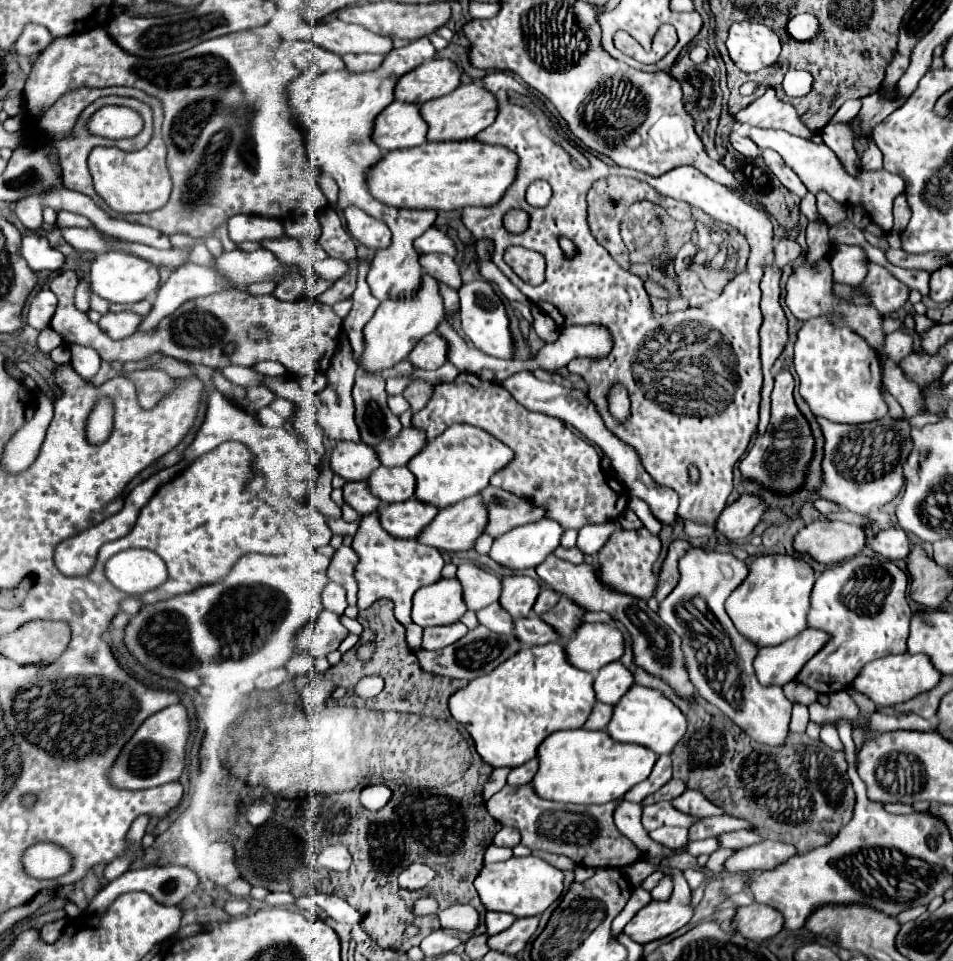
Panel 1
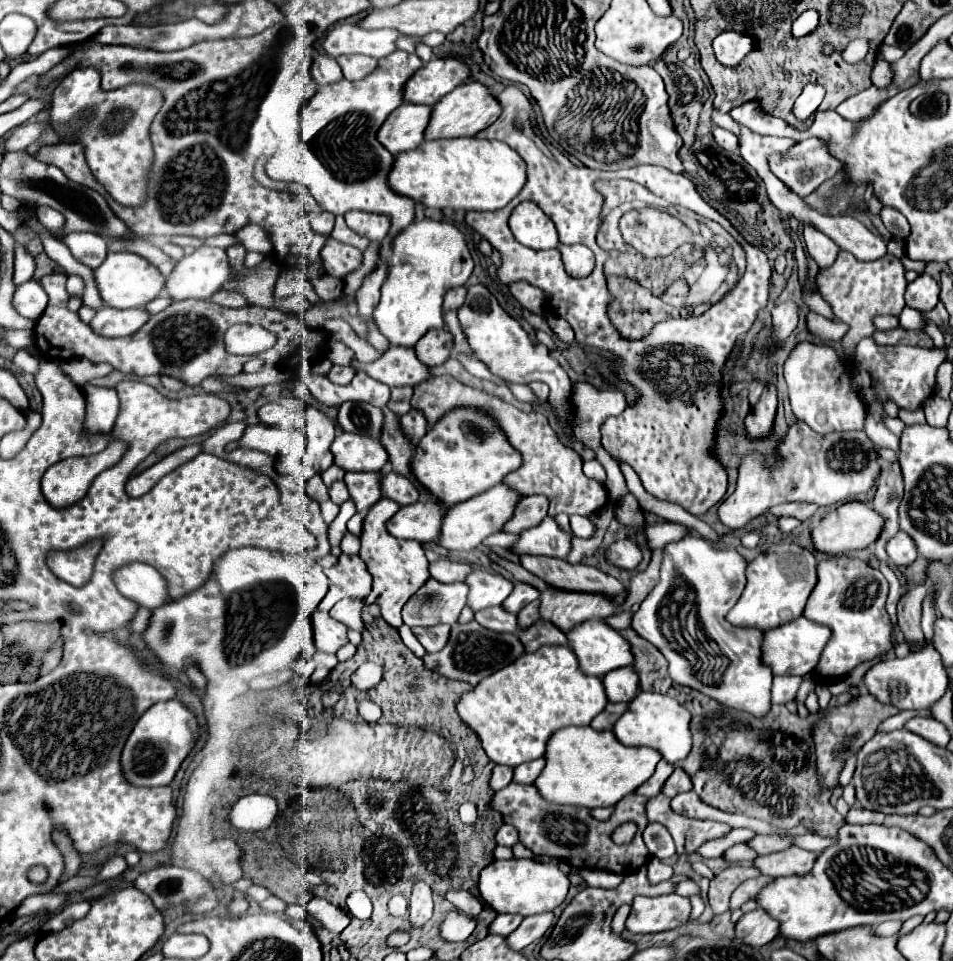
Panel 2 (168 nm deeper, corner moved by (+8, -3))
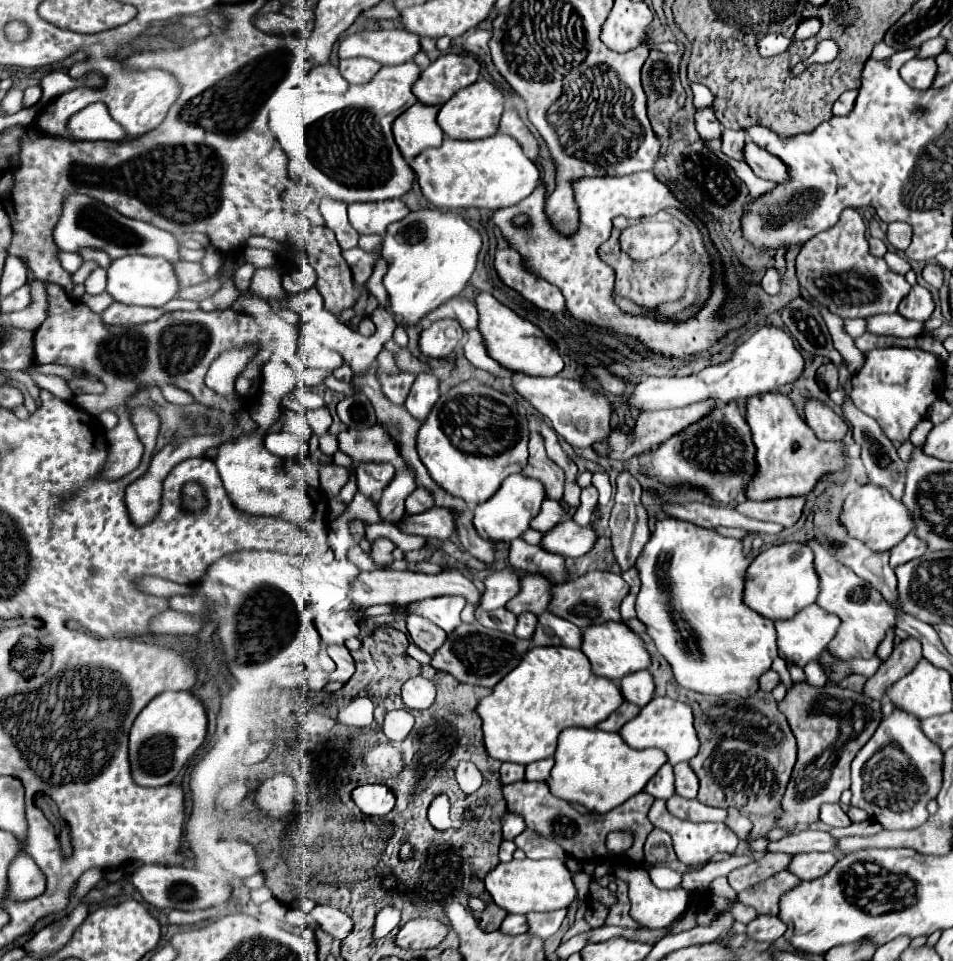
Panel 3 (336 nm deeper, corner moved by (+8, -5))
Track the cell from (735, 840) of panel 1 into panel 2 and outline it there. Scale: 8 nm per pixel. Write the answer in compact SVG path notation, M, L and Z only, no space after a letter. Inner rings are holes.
M755 835L751 841L747 841L747 845L757 851L757 855L767 855L773 851L787 849L791 843L781 835Z

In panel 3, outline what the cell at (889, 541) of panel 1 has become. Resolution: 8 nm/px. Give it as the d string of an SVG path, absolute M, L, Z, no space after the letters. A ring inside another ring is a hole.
M909 533L897 547L891 549L891 557L889 557L889 565L897 567L903 565L915 557L921 557L927 551L927 543L917 539L915 533Z

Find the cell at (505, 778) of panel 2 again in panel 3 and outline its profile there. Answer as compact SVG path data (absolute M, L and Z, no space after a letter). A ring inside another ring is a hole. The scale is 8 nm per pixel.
M503 763L501 765L501 783L509 785L515 781L525 779L525 765L519 763Z

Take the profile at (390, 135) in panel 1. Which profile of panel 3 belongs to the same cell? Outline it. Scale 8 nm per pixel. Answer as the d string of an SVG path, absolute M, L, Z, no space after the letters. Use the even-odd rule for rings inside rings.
M417 101L395 119L393 135L405 161L413 161L423 149L441 145L445 133L437 123L437 113L437 105L423 105Z

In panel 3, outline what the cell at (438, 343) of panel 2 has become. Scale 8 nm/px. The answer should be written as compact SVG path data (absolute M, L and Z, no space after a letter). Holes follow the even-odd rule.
M441 319L435 321L429 329L423 329L419 345L421 351L431 359L445 359L453 353L457 343L461 341L463 329L453 319Z

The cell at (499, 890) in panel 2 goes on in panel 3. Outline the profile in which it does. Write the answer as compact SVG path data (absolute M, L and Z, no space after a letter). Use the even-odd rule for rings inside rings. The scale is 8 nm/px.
M523 859L499 863L487 877L485 887L491 893L493 901L505 909L507 913L531 913L531 911L555 911L569 907L577 897L577 889L573 885L571 873L559 859Z

